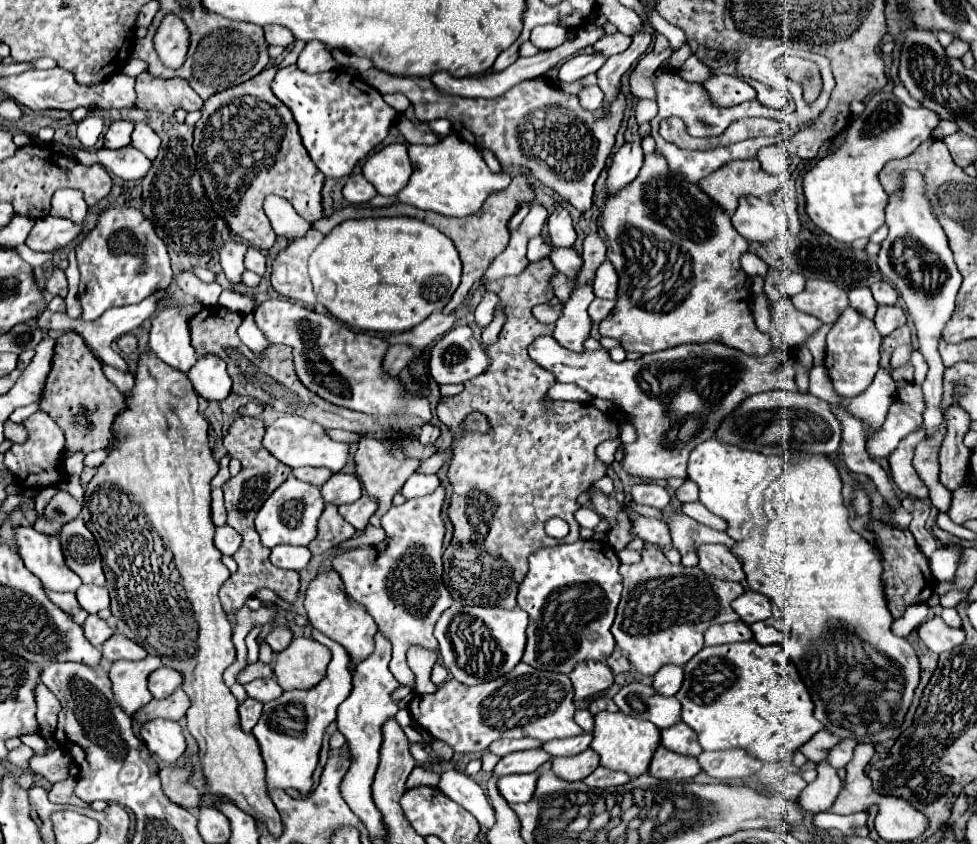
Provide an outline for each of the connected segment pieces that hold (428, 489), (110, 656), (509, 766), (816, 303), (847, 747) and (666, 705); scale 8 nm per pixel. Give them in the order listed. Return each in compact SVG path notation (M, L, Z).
M412 475L402 487L402 495L406 499L424 497L434 493L438 487L440 487L440 479L436 475Z
M114 633L110 639L106 639L102 643L100 651L106 661L118 661L118 659L138 661L138 659L146 657L146 651L140 645L136 645L134 641L130 641L128 637L124 637L120 633Z
M528 749L528 751L518 751L504 755L496 767L494 775L510 775L510 773L532 773L536 771L544 761L548 761L550 755L544 749Z
M808 279L802 293L792 297L798 311L822 319L822 323L834 323L848 307L848 293L834 283Z
M840 739L840 743L836 743L836 745L832 747L832 751L828 753L830 765L832 765L834 769L844 767L844 765L852 759L852 751L854 751L856 745L858 745L858 741L854 741L854 739Z
M636 681L624 685L614 695L614 703L622 713L652 721L658 729L672 727L682 719L680 701L676 701L674 697L662 697L650 685Z

